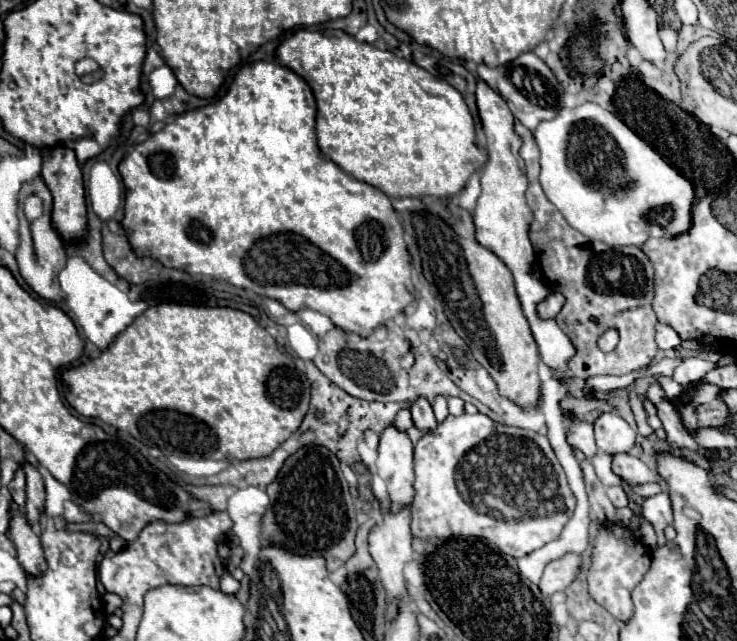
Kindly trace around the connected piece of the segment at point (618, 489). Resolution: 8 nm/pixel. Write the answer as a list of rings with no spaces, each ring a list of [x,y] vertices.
[[[612,486],[612,488],[608,488],[608,498],[612,500],[614,508],[628,506],[628,496],[626,496],[626,492],[624,492],[622,486]]]

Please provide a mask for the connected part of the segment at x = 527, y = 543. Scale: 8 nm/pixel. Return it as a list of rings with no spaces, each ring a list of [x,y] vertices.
[[[462,414],[462,416],[448,416],[442,424],[438,424],[436,430],[424,434],[416,448],[414,448],[414,474],[416,474],[416,482],[414,482],[414,488],[416,488],[416,498],[412,502],[412,536],[420,538],[420,540],[428,540],[428,538],[484,538],[488,540],[490,544],[494,544],[498,550],[502,550],[504,554],[508,556],[514,556],[514,558],[520,558],[552,540],[558,540],[560,538],[560,532],[564,530],[566,522],[572,518],[572,512],[574,512],[574,506],[576,506],[576,498],[568,486],[568,480],[566,480],[566,474],[548,442],[546,436],[540,436],[536,432],[530,432],[530,430],[524,430],[524,428],[510,428],[510,426],[504,426],[504,424],[496,424],[492,422],[488,416],[484,414]]]

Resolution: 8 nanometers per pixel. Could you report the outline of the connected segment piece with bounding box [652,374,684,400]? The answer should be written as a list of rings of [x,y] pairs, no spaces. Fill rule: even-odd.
[[[652,376],[654,380],[660,380],[660,386],[664,388],[664,392],[666,392],[666,396],[668,396],[668,400],[676,400],[682,392],[684,392],[684,386],[680,386],[676,380],[672,380],[672,378],[666,378],[666,376]]]

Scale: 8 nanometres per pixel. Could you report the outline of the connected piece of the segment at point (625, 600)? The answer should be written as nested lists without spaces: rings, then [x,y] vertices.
[[[600,526],[596,544],[592,550],[592,566],[588,570],[590,596],[600,606],[604,606],[614,618],[626,622],[634,612],[630,594],[632,594],[634,586],[644,578],[648,568],[650,568],[650,552],[636,538],[618,540],[618,538],[614,538],[614,534],[608,526]]]

